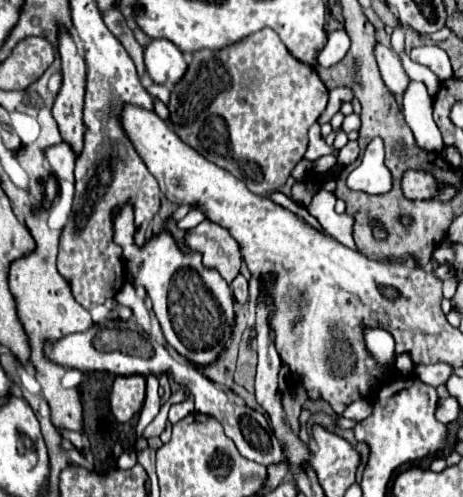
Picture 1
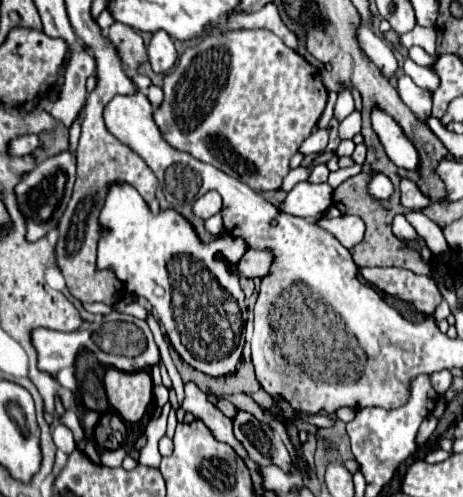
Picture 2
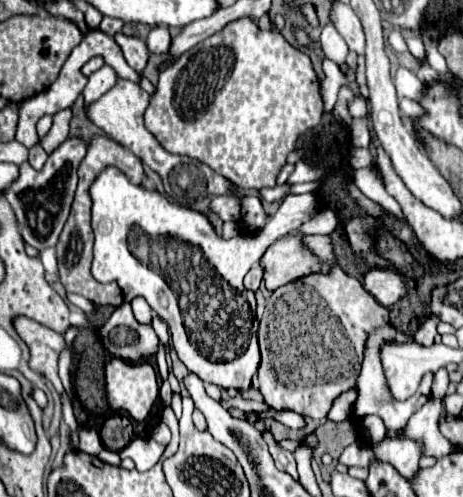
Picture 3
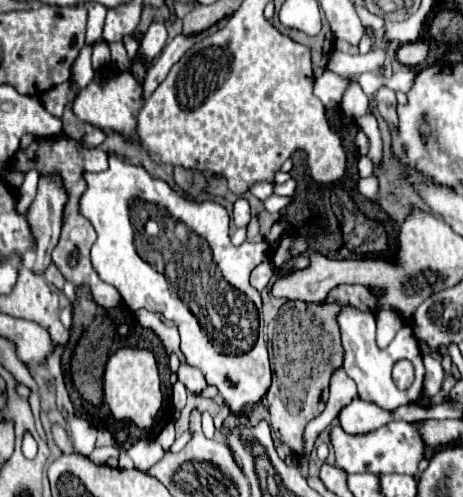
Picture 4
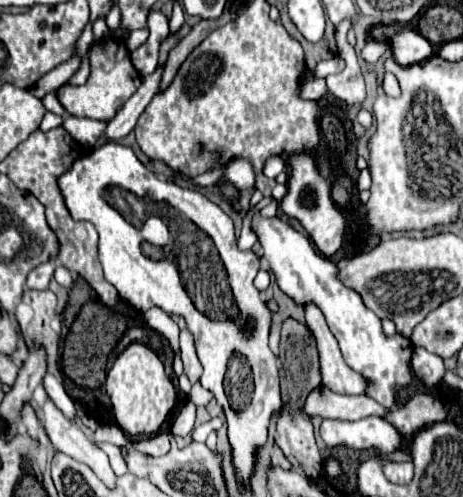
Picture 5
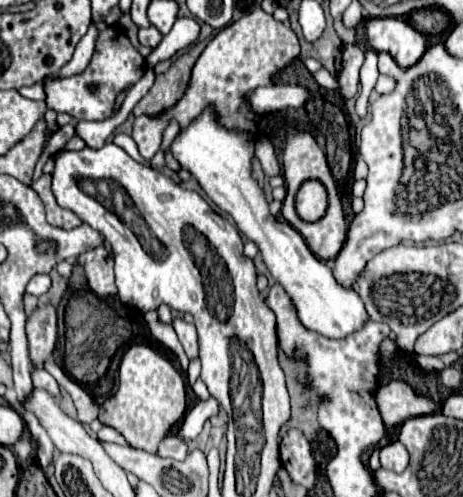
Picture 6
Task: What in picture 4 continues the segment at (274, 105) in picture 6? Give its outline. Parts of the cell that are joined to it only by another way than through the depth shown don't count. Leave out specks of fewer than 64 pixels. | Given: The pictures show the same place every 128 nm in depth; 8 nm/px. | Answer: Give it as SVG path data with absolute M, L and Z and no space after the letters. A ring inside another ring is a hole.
M324 70L324 74L314 84L314 94L322 100L322 104L332 110L338 108L342 102L342 94L348 88L350 80L346 80L340 74L334 74L332 70Z

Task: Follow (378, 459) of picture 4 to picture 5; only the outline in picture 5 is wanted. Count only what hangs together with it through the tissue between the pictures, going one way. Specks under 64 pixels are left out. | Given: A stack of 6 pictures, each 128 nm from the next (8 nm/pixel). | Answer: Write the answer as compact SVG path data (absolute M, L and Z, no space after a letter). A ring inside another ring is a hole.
M370 416L358 422L342 422L342 420L324 420L320 426L320 434L328 448L346 446L354 450L378 450L378 456L388 456L394 450L402 448L402 436L396 432L388 420Z

